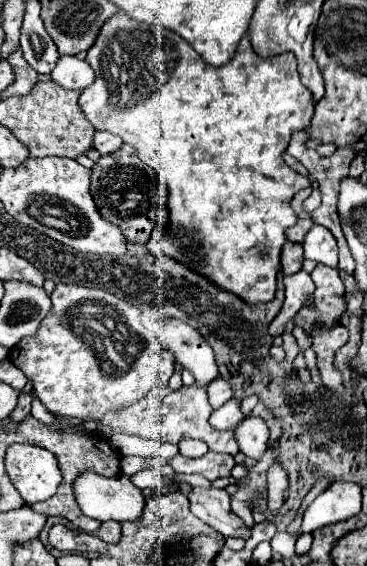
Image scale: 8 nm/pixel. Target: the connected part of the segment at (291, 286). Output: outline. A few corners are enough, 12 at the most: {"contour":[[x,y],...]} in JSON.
{"contour":[[299,271],[285,277],[285,301],[269,323],[273,337],[297,315],[315,291],[311,275]]}

